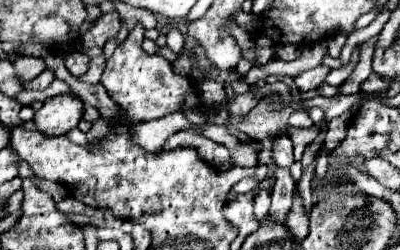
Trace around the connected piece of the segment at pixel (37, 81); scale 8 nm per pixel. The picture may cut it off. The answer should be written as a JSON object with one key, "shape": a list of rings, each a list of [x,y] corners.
{"shape":[[[45,69],[45,71],[43,71],[41,75],[37,75],[33,81],[25,83],[25,87],[29,87],[29,89],[45,89],[53,79],[55,79],[53,71],[51,71],[51,69]]]}

